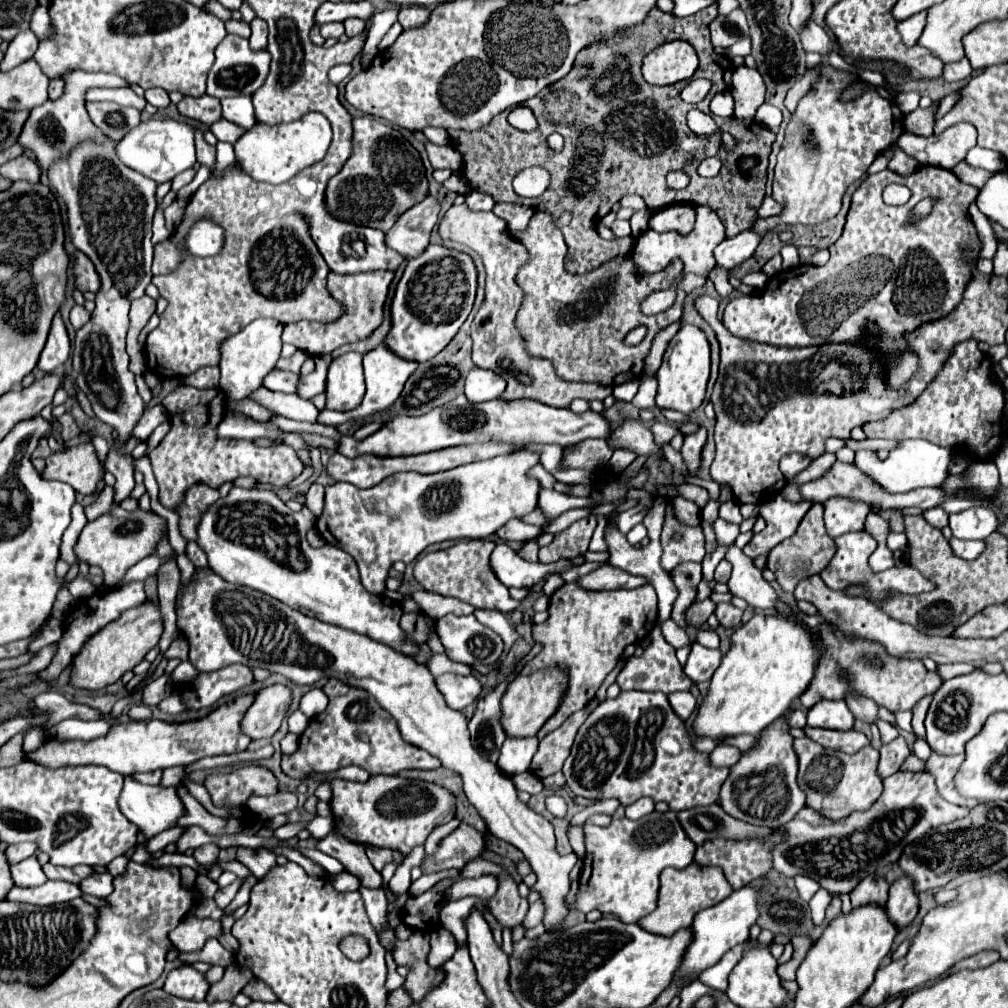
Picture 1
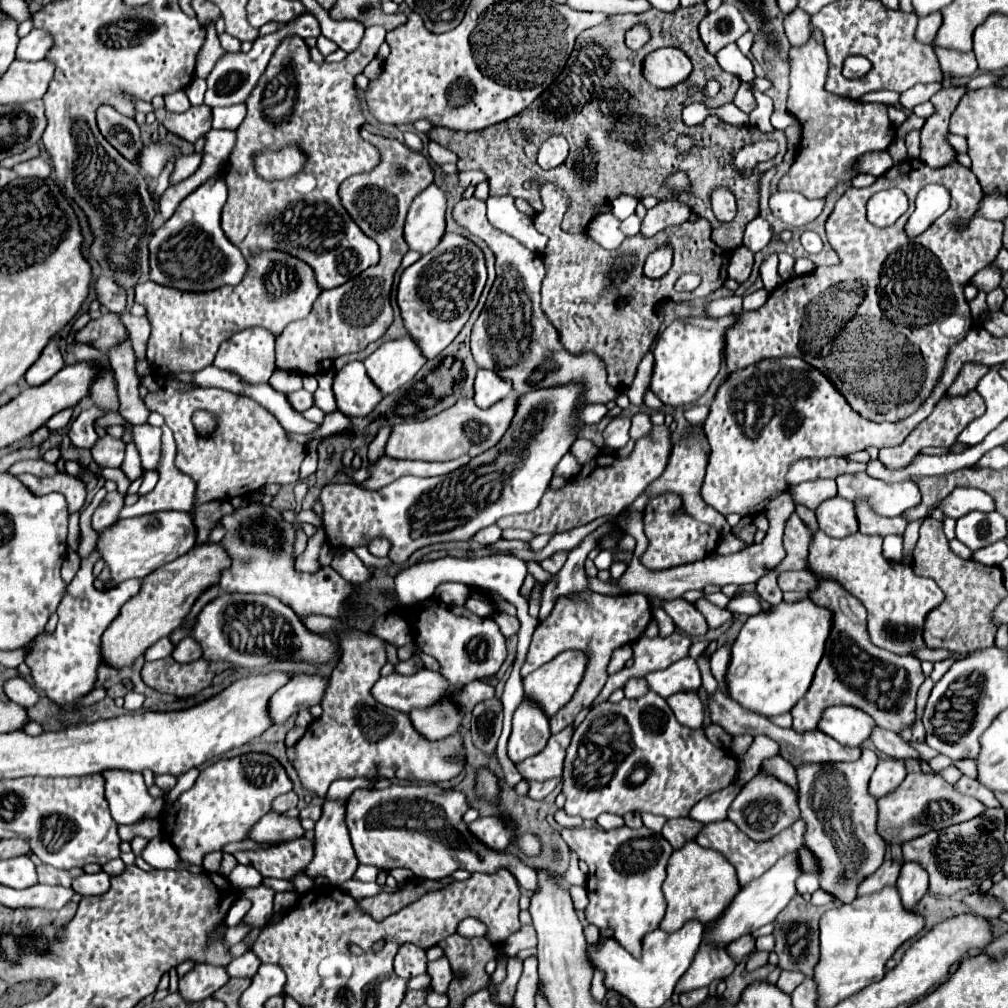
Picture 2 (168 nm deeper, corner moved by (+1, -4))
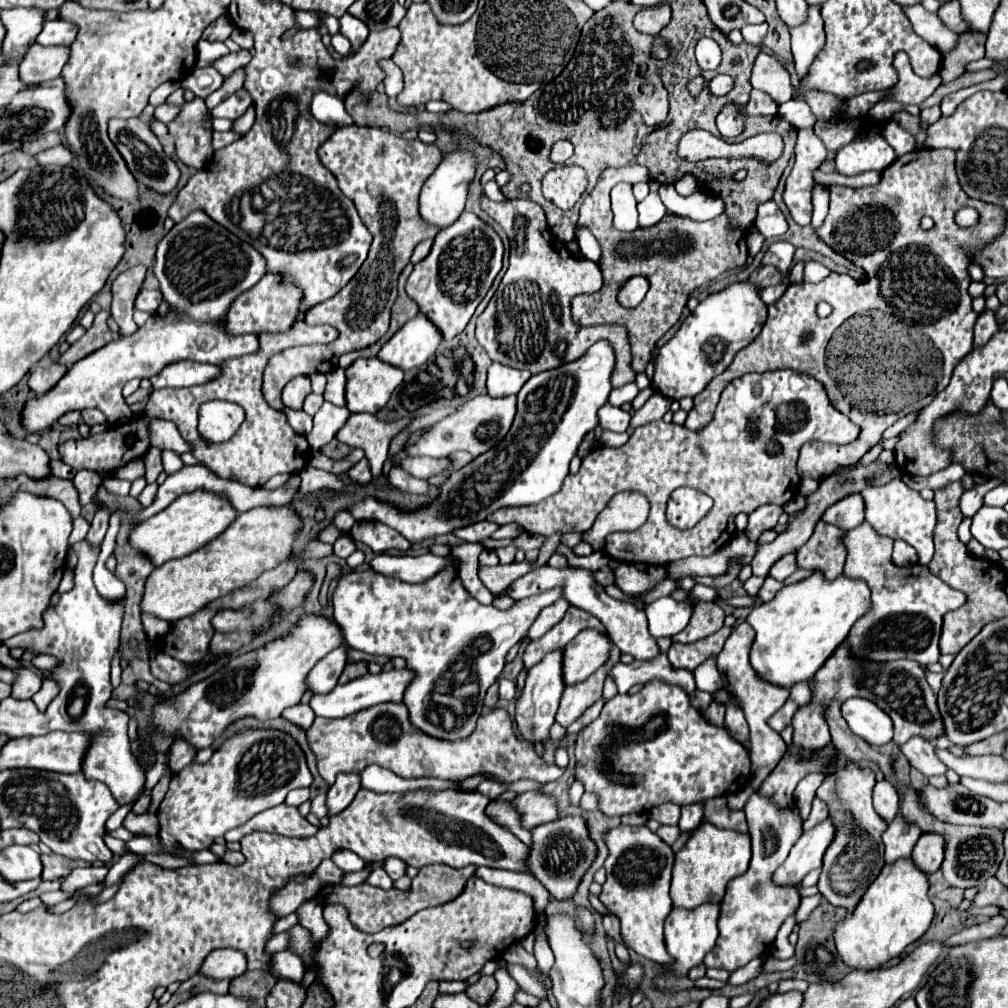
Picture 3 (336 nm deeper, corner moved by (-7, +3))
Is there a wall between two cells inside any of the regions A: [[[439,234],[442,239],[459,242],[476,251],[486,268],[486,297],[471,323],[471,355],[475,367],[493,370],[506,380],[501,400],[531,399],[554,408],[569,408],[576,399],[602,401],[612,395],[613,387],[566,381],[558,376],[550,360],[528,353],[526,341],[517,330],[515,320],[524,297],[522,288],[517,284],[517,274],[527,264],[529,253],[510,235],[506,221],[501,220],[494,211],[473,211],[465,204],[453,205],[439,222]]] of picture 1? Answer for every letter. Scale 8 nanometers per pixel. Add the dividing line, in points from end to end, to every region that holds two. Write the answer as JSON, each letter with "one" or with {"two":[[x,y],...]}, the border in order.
{"A":"one"}

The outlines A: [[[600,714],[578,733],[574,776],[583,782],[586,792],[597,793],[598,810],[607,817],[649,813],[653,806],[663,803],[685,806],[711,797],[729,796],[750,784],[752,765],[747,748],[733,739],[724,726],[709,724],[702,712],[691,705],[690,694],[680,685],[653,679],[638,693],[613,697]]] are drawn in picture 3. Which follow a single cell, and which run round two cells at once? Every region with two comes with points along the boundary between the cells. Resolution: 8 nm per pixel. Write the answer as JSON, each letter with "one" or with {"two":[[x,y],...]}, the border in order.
{"A":"one"}

